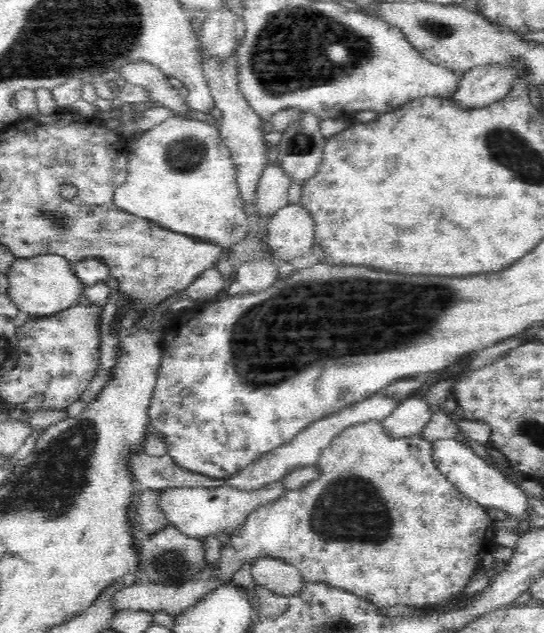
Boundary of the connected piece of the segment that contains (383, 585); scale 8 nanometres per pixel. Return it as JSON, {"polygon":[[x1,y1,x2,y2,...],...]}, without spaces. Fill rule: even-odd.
{"polygon":[[367,421,347,427,341,434,337,435,327,448,321,451,318,458,317,467,321,469,321,476,317,480,307,482,302,488,286,490,277,500,269,501,264,505,257,505,245,518,244,521,229,535,229,542,223,544,218,560,214,565,207,563,192,579,186,580,180,585,159,585,151,582,139,582,138,584,127,581,121,590,115,594,115,614,118,610,130,608,136,611,149,613,164,612,169,616,180,613,187,605,194,603,201,595,217,588,217,585,231,581,233,574,239,572,245,564,253,564,259,558,277,558,284,560,287,564,297,567,303,575,304,581,309,583,326,584,329,587,340,588,349,594,365,598,371,606,381,609,386,606,409,606,409,608,422,608,428,611,433,606,445,604,451,598,459,598,473,574,478,572,486,554,494,552,497,546,494,539,495,521,487,515,487,511,478,502,463,496,459,490,445,476,443,476,434,466,430,455,432,442,421,436,411,435,403,438,392,438,383,429,380,421]]}

